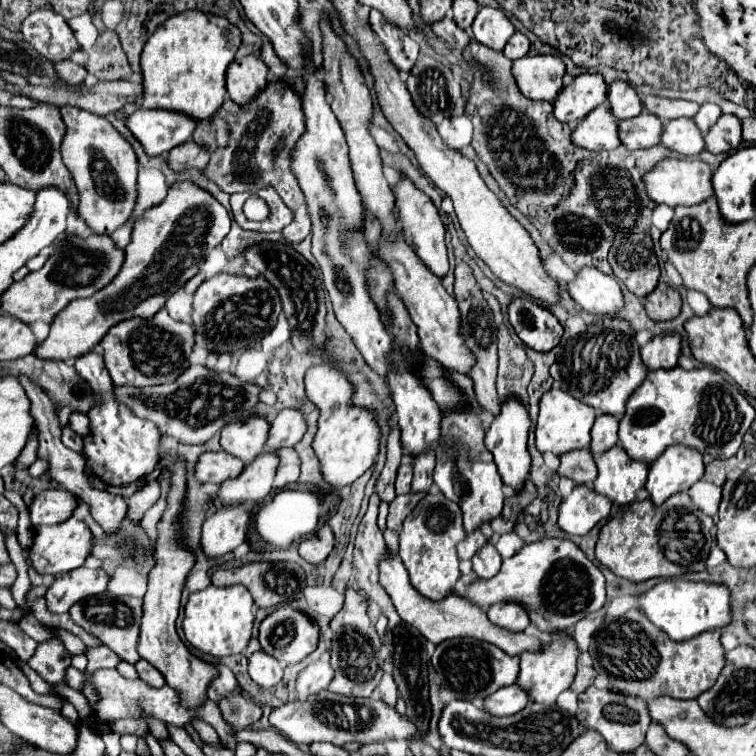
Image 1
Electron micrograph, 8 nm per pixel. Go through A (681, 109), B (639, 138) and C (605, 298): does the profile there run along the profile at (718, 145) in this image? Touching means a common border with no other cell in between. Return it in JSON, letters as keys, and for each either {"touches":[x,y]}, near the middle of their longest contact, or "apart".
{"A":"apart","B":"apart","C":"apart"}

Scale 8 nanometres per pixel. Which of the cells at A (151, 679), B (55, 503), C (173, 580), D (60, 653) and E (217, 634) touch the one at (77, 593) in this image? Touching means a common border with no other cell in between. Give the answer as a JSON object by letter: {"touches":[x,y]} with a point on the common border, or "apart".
{"A":"apart","B":"apart","C":"apart","D":"apart","E":"apart"}

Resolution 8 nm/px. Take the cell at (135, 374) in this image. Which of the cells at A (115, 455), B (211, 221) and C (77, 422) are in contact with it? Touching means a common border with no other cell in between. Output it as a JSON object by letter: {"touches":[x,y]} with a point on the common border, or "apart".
{"A":{"touches":[107,371]},"B":{"touches":[128,319]},"C":"apart"}

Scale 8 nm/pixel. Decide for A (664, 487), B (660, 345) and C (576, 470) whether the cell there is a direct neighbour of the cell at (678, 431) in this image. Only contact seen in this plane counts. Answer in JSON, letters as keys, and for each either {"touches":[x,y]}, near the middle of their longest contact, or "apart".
{"A":{"touches":[677,444]},"B":{"touches":[663,368]},"C":"apart"}

